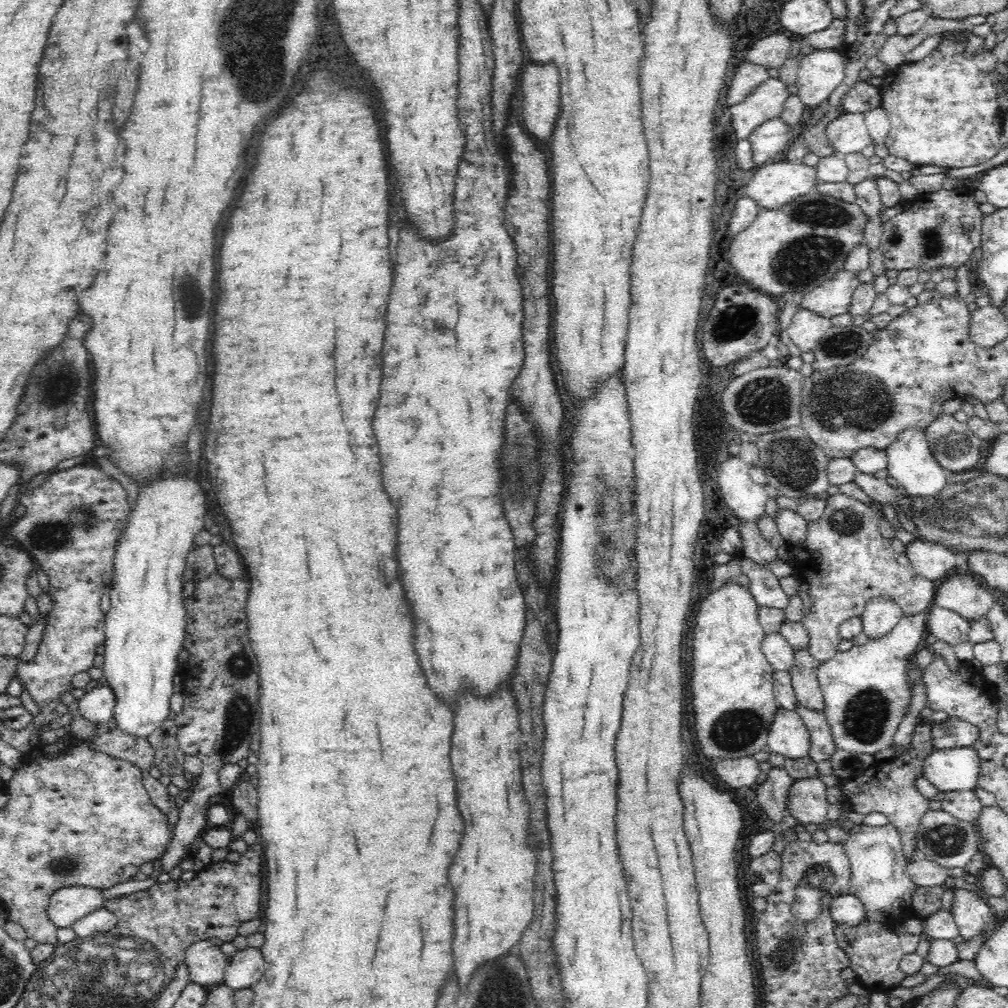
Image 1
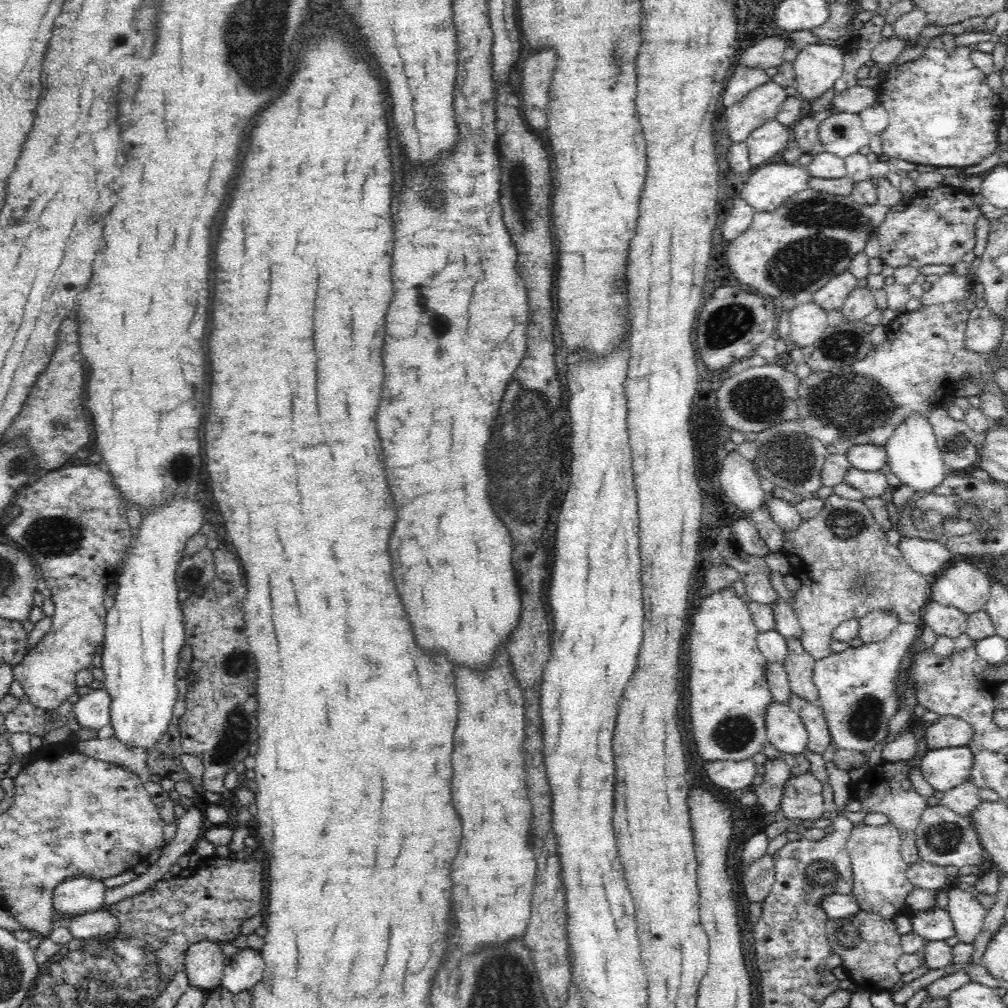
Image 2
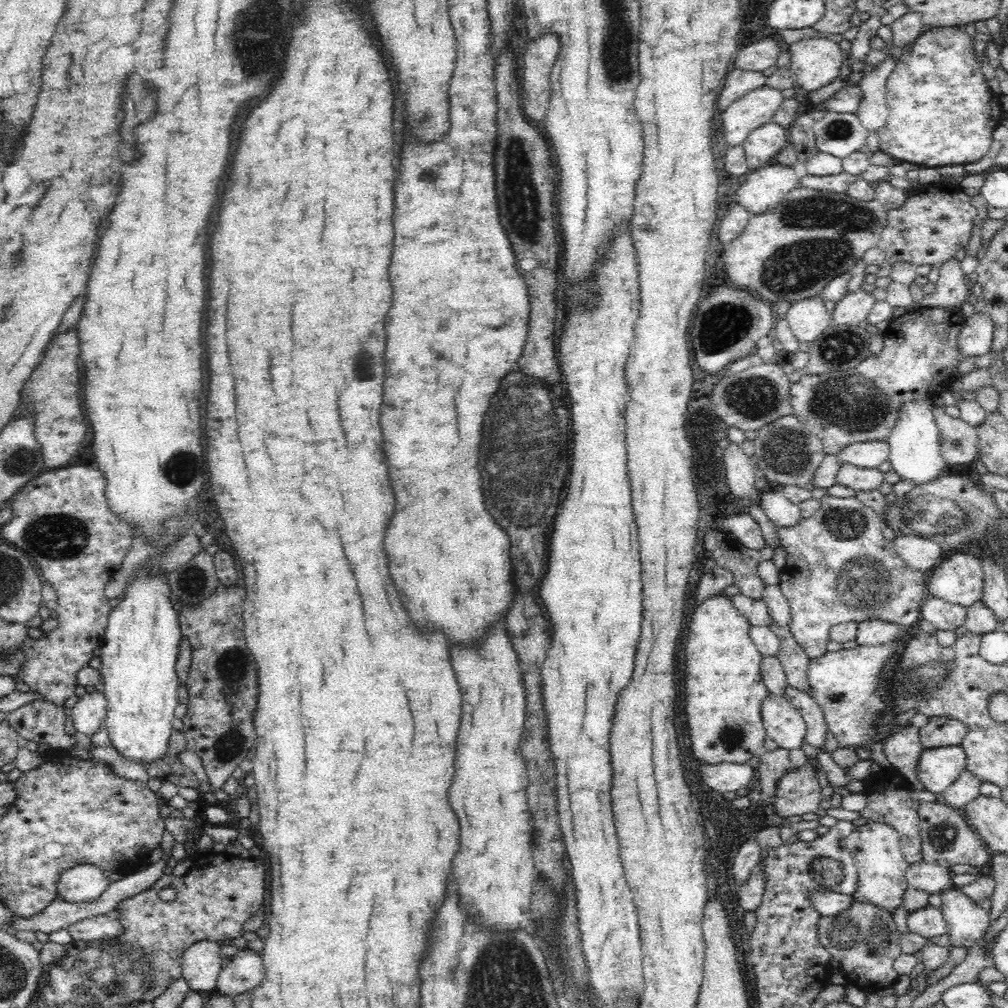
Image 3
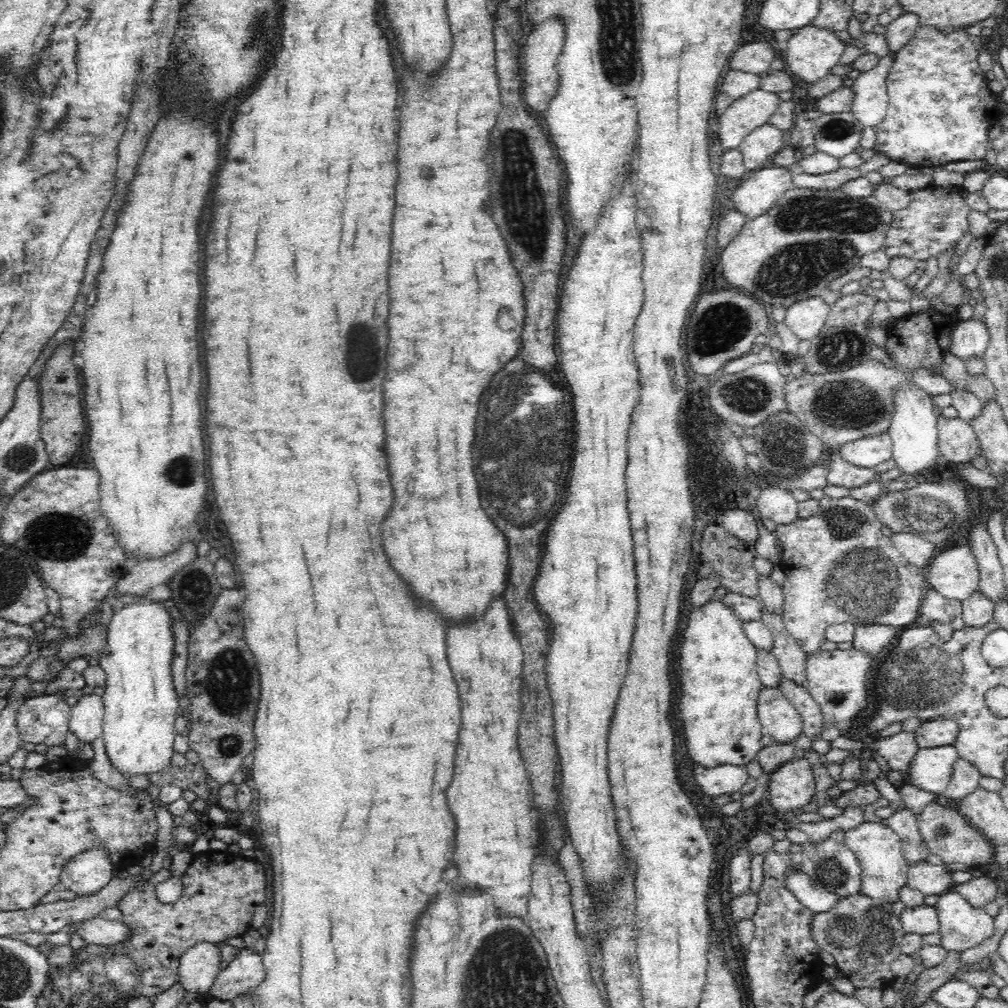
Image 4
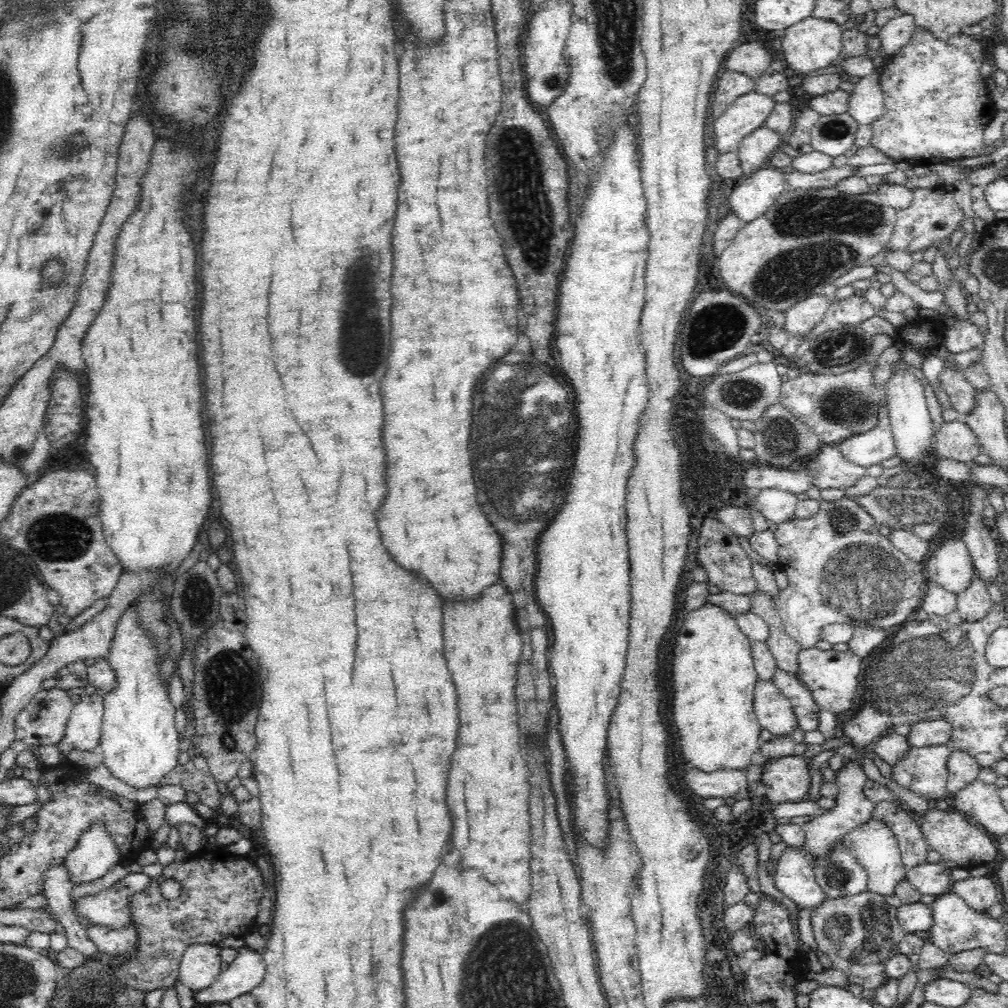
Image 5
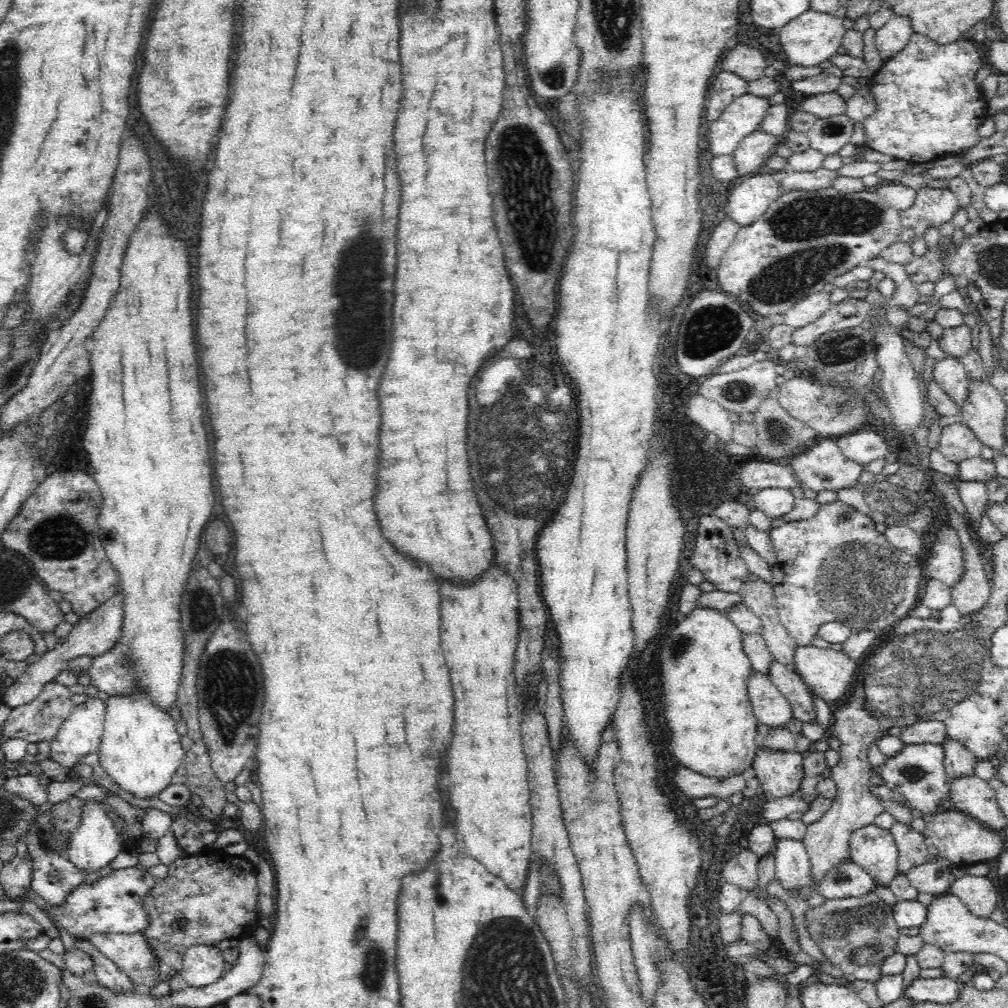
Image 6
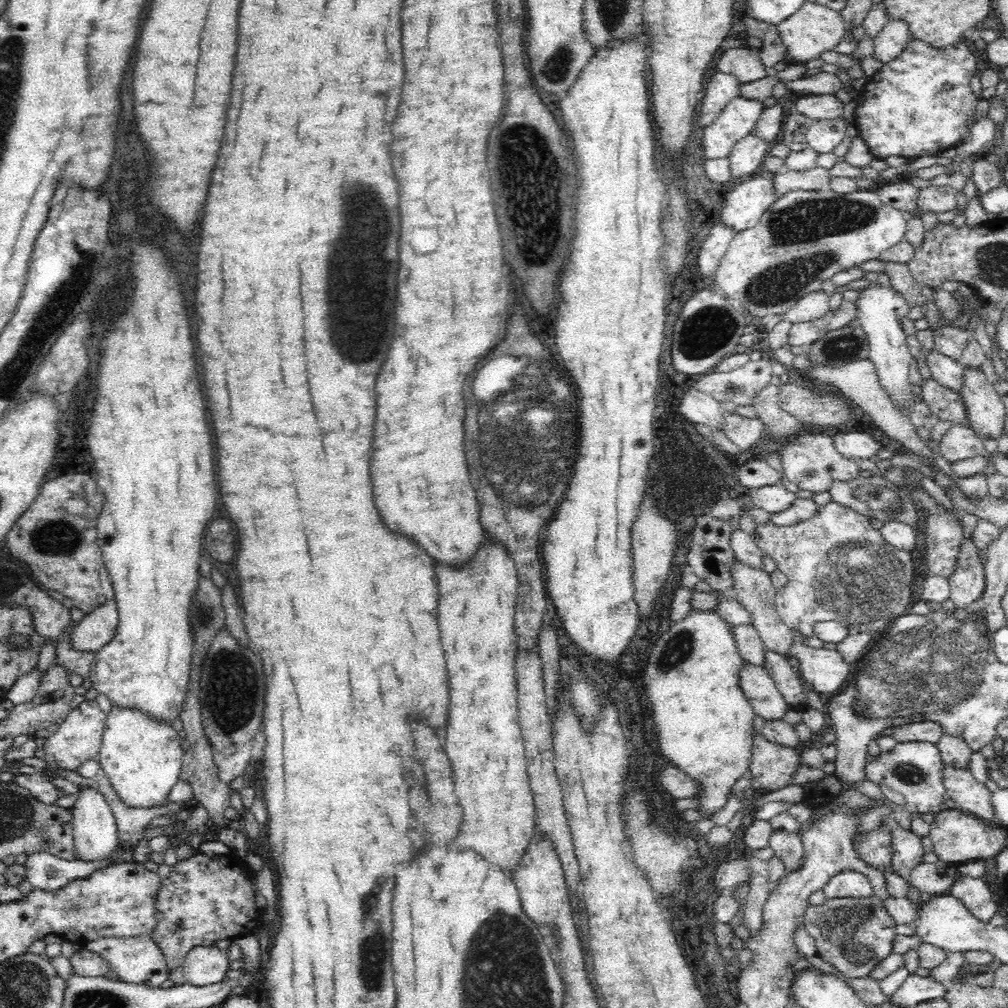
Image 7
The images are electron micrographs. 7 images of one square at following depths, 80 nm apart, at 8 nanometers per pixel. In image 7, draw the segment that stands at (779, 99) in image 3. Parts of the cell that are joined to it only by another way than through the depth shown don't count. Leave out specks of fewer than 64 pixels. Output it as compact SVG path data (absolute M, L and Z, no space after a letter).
M734 98L722 109L718 118L702 130L701 147L704 148L705 158L726 158L736 142L753 134L764 109L758 99Z

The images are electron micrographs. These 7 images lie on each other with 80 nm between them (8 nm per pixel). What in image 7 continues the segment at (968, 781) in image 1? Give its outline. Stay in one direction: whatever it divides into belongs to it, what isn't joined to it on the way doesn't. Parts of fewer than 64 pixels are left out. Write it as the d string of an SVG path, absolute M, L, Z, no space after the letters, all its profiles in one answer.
M931 742L898 743L888 752L876 752L876 759L867 762L864 769L865 778L880 786L888 786L904 796L904 808L910 813L935 815L943 808L946 799L944 786L944 761L939 747Z

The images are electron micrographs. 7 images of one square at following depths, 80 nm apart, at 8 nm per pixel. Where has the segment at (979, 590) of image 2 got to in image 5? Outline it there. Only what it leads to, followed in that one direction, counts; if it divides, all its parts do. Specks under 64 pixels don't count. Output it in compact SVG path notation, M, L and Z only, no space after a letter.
M948 538L944 540L938 550L929 556L924 563L924 575L927 582L934 582L937 586L949 593L957 595L959 592L964 592L970 584L972 584L972 576L974 576L973 559L970 552L967 550L962 539Z

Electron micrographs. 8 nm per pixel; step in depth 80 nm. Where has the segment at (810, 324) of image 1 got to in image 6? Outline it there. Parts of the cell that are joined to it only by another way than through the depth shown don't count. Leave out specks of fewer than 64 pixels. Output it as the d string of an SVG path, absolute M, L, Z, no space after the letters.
M813 292L785 312L784 323L792 327L792 330L803 328L820 318L830 306L830 293Z

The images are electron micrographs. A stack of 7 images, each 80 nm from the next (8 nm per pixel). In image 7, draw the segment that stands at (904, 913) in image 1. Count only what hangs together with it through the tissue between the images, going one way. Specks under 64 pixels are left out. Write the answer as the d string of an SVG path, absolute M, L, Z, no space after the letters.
M882 826L876 830L870 830L868 834L862 834L853 838L854 850L860 860L872 868L879 869L882 864L886 866L882 874L892 873L892 835L890 828Z

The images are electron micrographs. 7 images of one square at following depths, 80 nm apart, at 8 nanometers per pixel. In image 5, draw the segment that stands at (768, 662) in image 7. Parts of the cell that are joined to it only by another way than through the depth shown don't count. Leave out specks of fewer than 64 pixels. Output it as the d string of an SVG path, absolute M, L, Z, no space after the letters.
M778 666L774 670L772 684L780 689L780 692L791 702L799 727L805 732L816 730L818 728L818 711L820 707L816 704L810 689L807 689L796 677L780 670Z

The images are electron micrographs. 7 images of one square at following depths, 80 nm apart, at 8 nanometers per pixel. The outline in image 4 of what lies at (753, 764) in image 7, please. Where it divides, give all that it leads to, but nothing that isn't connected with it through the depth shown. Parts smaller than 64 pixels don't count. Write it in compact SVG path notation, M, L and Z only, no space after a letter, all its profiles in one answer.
M802 757L793 758L786 762L785 765L779 766L777 771L773 770L771 772L770 778L767 779L766 796L778 812L785 813L790 811L794 813L795 810L800 811L803 806L806 806L812 800L812 796L816 794L812 769L810 762Z

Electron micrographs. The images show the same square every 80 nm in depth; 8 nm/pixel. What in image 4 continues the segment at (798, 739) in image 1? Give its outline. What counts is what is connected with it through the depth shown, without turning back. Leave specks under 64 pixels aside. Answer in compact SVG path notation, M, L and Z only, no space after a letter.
M764 686L757 702L757 717L769 736L780 744L794 744L794 739L803 733L803 720L799 711L777 688Z

